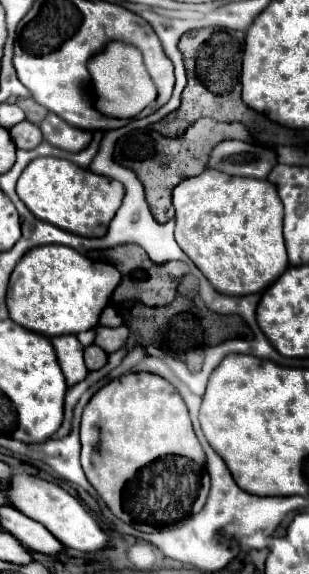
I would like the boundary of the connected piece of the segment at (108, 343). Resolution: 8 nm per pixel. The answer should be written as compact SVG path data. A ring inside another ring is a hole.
M97 325L95 327L95 345L99 345L101 349L105 349L107 353L113 353L117 349L121 349L127 341L127 327L121 325L121 327L105 327L105 325Z

